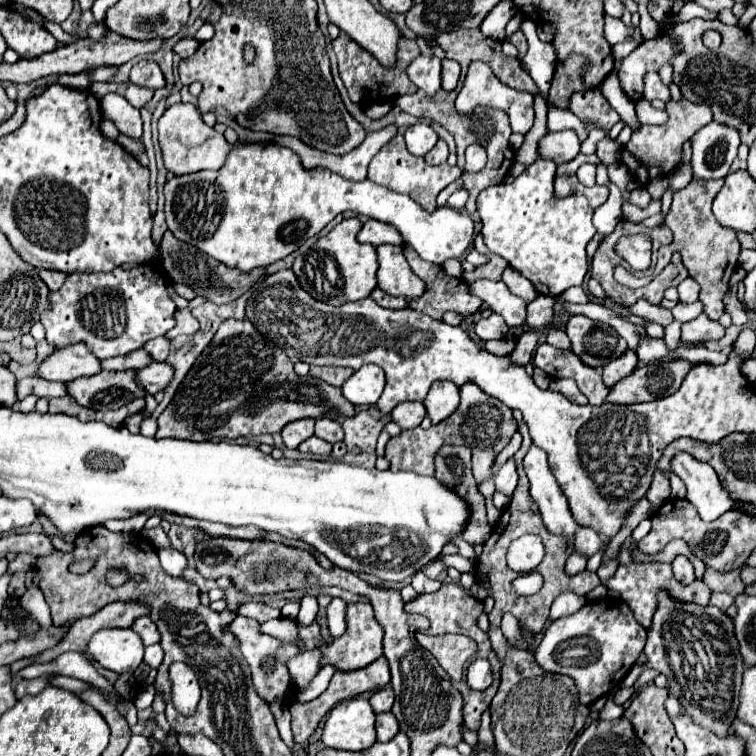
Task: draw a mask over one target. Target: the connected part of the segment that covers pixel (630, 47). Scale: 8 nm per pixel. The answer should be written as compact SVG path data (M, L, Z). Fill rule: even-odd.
M626 38L624 41L618 45L613 46L613 53L611 52L614 60L622 60L627 57L634 49L636 49L644 40Z

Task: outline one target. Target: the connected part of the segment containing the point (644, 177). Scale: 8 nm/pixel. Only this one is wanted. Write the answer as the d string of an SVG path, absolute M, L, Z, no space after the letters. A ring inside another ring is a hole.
M669 99L665 103L665 111L669 115L665 125L641 127L631 137L631 141L623 147L623 149L629 149L629 163L623 163L623 165L629 169L633 179L637 179L641 183L649 183L651 179L655 179L659 175L671 173L681 163L681 147L683 147L683 143L689 141L689 137L693 137L701 127L705 127L713 119L711 109L705 103L703 105L689 103L687 99L681 99L681 101Z

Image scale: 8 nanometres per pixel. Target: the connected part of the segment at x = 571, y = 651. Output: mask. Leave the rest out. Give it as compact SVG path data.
M621 599L587 601L577 613L555 619L547 625L543 641L535 649L535 661L545 673L569 675L577 685L581 705L591 705L599 697L621 685L645 647L647 631L635 621L633 611Z

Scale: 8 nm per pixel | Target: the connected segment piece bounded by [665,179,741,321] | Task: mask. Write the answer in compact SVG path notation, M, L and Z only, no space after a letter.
M693 179L685 189L675 191L671 209L665 217L665 225L673 231L673 243L671 247L683 255L683 265L689 271L689 277L695 279L701 287L699 301L703 303L703 313L717 321L723 315L723 295L727 291L727 281L731 273L737 269L739 259L739 239L735 231L729 231L727 227L719 225L715 215L711 213L711 203L715 195L721 191L723 179L719 181L705 181L705 179Z

